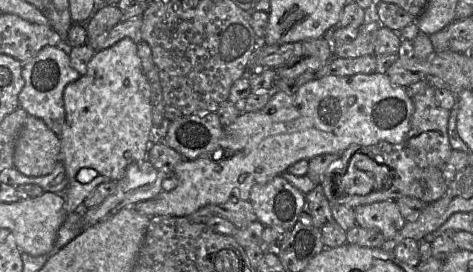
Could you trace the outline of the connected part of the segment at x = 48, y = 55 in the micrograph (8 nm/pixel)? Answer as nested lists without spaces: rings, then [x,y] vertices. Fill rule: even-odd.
[[[46,46],[30,61],[23,63],[24,86],[18,96],[19,107],[24,109],[29,116],[44,121],[47,127],[60,137],[66,119],[63,101],[64,89],[80,77],[81,75],[71,66],[66,47]]]

